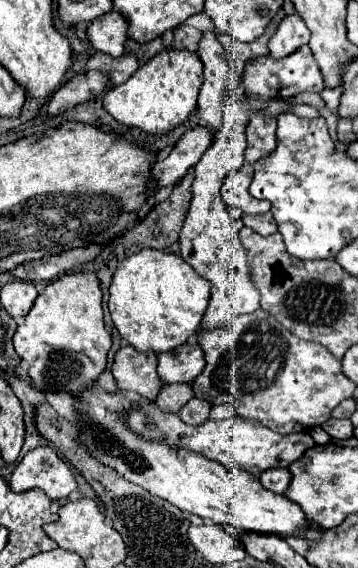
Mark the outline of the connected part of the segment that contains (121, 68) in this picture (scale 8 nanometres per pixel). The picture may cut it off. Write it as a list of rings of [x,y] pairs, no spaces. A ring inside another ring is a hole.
[[[97,52],[97,54],[91,54],[91,58],[87,60],[83,72],[99,70],[99,72],[107,74],[109,80],[117,86],[117,84],[123,84],[137,68],[139,68],[139,64],[137,64],[137,58],[133,54],[121,56],[121,58],[111,58],[107,54]]]

